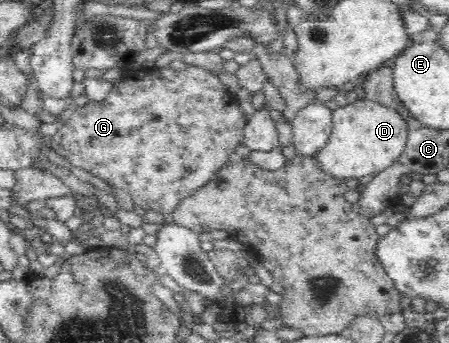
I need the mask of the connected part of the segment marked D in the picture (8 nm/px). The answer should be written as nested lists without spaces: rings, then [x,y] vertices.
[[[352,99],[346,105],[340,106],[332,111],[332,134],[328,139],[325,149],[317,156],[324,172],[337,178],[359,179],[368,175],[377,175],[390,168],[405,151],[409,134],[407,119],[391,107],[381,103],[365,99]]]

